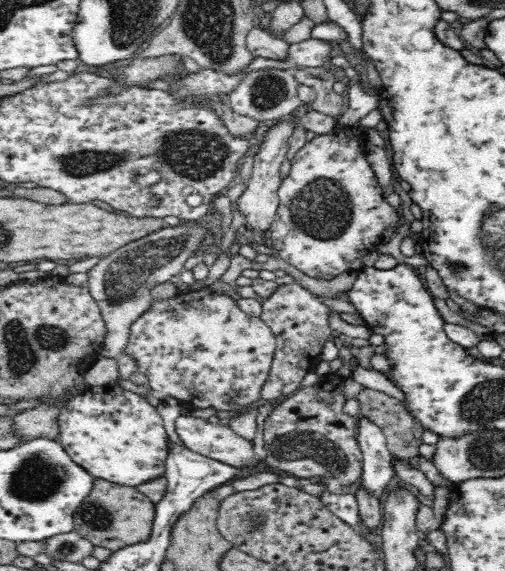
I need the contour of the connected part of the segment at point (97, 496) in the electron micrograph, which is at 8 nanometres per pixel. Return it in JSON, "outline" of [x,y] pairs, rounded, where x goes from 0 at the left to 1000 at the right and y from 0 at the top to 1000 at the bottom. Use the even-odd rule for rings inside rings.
{"outline":[[[188,839],[180,863],[145,898],[147,928],[184,956],[234,965],[295,947],[307,911],[307,883],[267,855]]]}

